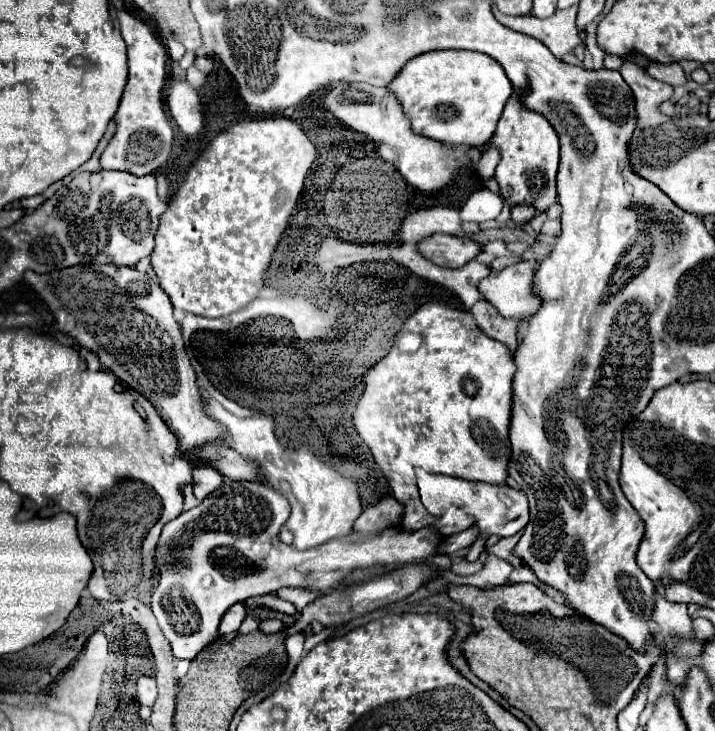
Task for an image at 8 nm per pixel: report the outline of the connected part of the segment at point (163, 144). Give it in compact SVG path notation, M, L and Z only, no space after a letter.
M125 10L118 11L118 19L121 35L128 45L130 75L116 113L116 135L102 153L100 165L102 169L118 169L128 171L132 175L148 175L154 173L172 151L174 133L162 103L162 87L168 77L168 56L164 45L141 19Z

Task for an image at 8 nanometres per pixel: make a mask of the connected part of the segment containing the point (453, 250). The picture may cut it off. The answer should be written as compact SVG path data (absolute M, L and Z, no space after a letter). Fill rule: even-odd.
M434 233L418 241L416 247L418 253L422 253L422 257L440 267L462 267L468 261L472 261L480 251L480 245L468 237L462 239L444 233Z

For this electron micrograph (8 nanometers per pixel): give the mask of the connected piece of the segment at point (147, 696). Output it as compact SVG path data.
M140 677L138 683L136 683L136 689L138 689L138 701L142 705L152 705L154 699L156 699L156 681L152 677Z

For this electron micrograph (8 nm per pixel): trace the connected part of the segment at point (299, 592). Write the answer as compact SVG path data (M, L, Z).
M284 587L284 589L276 591L274 595L276 595L276 597L280 597L280 599L284 599L284 601L294 603L294 607L296 607L298 611L302 611L306 603L314 601L316 597L320 597L320 593L316 593L316 595L314 595L314 591L308 591L308 589L288 589L288 587Z

